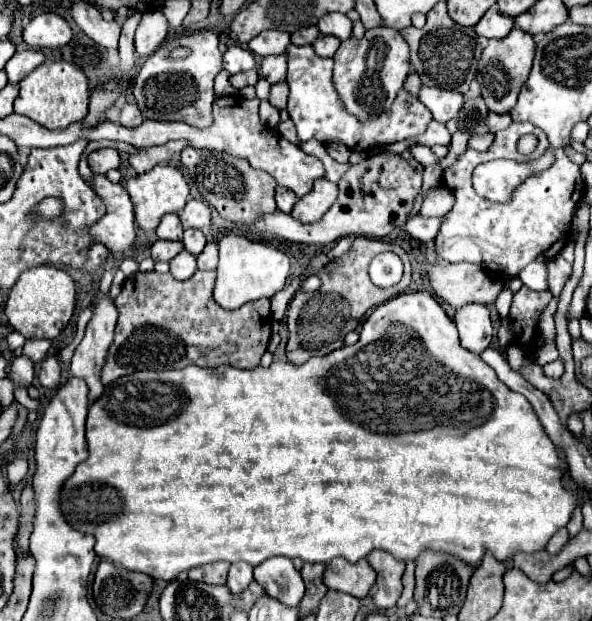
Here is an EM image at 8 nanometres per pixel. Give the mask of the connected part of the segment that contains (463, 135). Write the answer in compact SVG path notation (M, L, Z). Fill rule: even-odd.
M458 130L452 135L449 152L445 158L440 160L440 167L442 170L451 166L455 159L465 152L465 147L467 147L470 137L471 134L468 131L463 132L463 130Z

